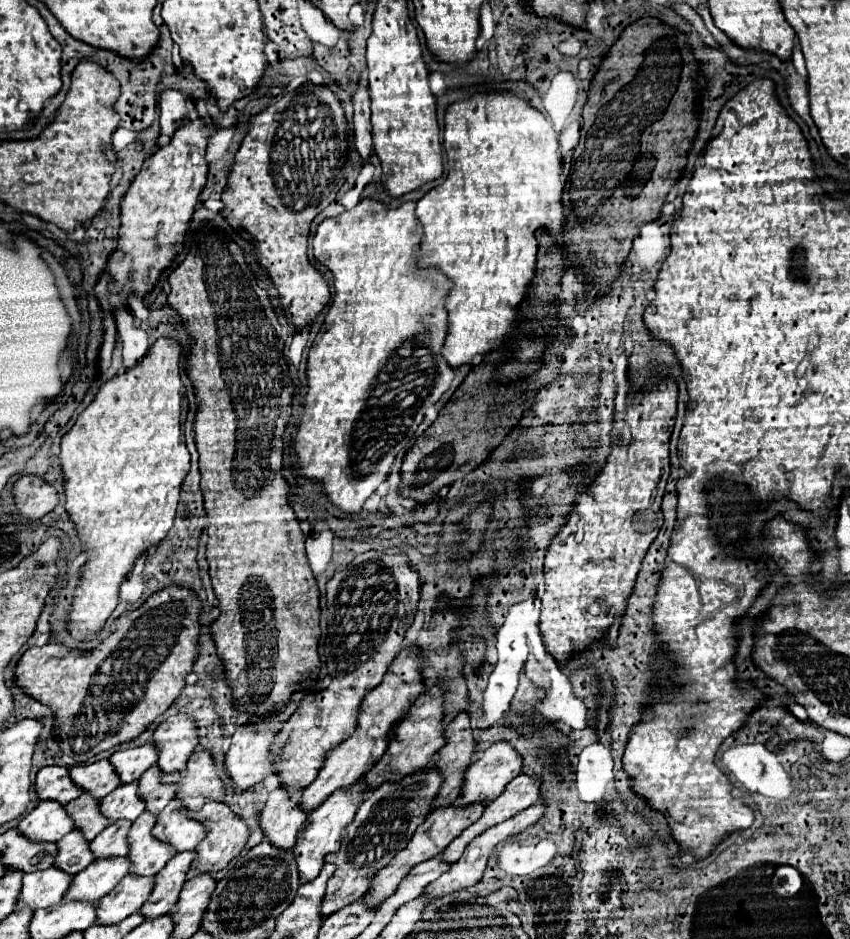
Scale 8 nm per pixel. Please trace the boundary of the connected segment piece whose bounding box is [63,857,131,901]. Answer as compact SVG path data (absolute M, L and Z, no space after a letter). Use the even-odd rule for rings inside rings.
M107 857L107 861L93 861L83 873L77 873L65 899L85 899L97 901L105 897L115 885L129 873L131 861L127 857Z

